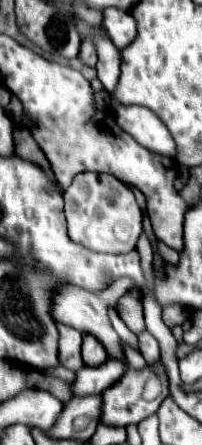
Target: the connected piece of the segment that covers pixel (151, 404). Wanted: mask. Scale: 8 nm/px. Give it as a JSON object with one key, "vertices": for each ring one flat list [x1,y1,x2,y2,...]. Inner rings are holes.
{"vertices":[[162,361,160,363,152,363,152,365,146,365,144,369,128,369,122,379,118,383,114,383,112,387,108,387,102,395,104,395,104,405,102,405,102,423,106,425,120,425,120,427,126,427,126,425,132,425,132,423,140,423,142,419,150,417,152,413,158,411,162,399,166,399,170,393,168,385,162,389,160,397,156,397,154,401,146,401,142,399,142,391,144,391,144,383,146,379,150,377,152,369,160,369,164,371,162,367]]}

